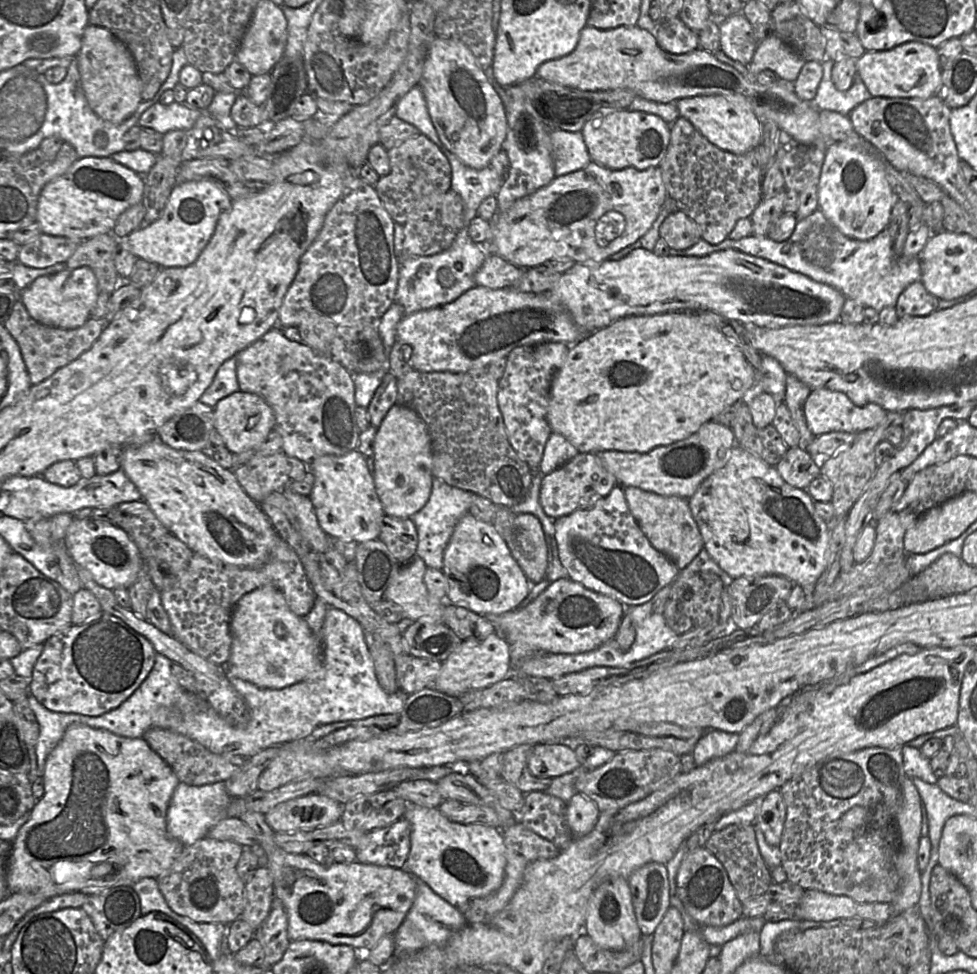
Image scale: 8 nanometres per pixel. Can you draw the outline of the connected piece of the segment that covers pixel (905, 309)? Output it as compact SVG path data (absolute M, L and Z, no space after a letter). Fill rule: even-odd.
M921 281L910 284L899 295L895 310L899 318L923 317L938 309L939 299L930 294Z

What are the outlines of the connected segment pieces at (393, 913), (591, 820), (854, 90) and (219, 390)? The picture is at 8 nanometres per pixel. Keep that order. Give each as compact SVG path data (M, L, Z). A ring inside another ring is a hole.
M247 812L240 819L255 833L266 853L266 866L273 876L275 898L282 902L287 913L288 937L291 941L319 940L370 950L384 935L394 933L403 923L416 896L415 878L405 868L358 861L350 864L334 862L330 866L323 866L305 854L287 853L280 848L275 842L275 832L267 824L263 814Z
M579 792L567 802L567 820L574 837L588 834L597 823L599 814L597 805Z
M825 59L822 63L823 75L812 104L819 110L829 110L848 116L859 104L872 95L857 74L852 86L846 91L839 91L831 80L831 71L835 61Z
M236 354L221 364L211 385L201 395L199 401L214 408L221 399L239 391L239 389Z

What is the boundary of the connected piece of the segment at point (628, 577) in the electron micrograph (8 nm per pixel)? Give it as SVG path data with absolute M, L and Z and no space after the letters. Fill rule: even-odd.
M621 486L614 487L607 496L597 500L589 509L576 510L555 519L554 527L559 559L568 572L568 578L619 601L625 607L648 602L663 587L669 585L680 572L677 565L657 551L643 534L629 510L624 488Z

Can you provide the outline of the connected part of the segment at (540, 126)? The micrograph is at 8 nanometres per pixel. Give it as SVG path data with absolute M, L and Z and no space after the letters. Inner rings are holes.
M537 76L530 78L530 82L524 84L501 86L497 83L497 85L493 84L493 87L505 104L508 124L503 150L508 155L510 165L508 174L496 194L497 212L504 212L516 200L534 193L556 178L550 138L551 129L544 123L533 106L535 99L555 88L552 88L552 82Z

